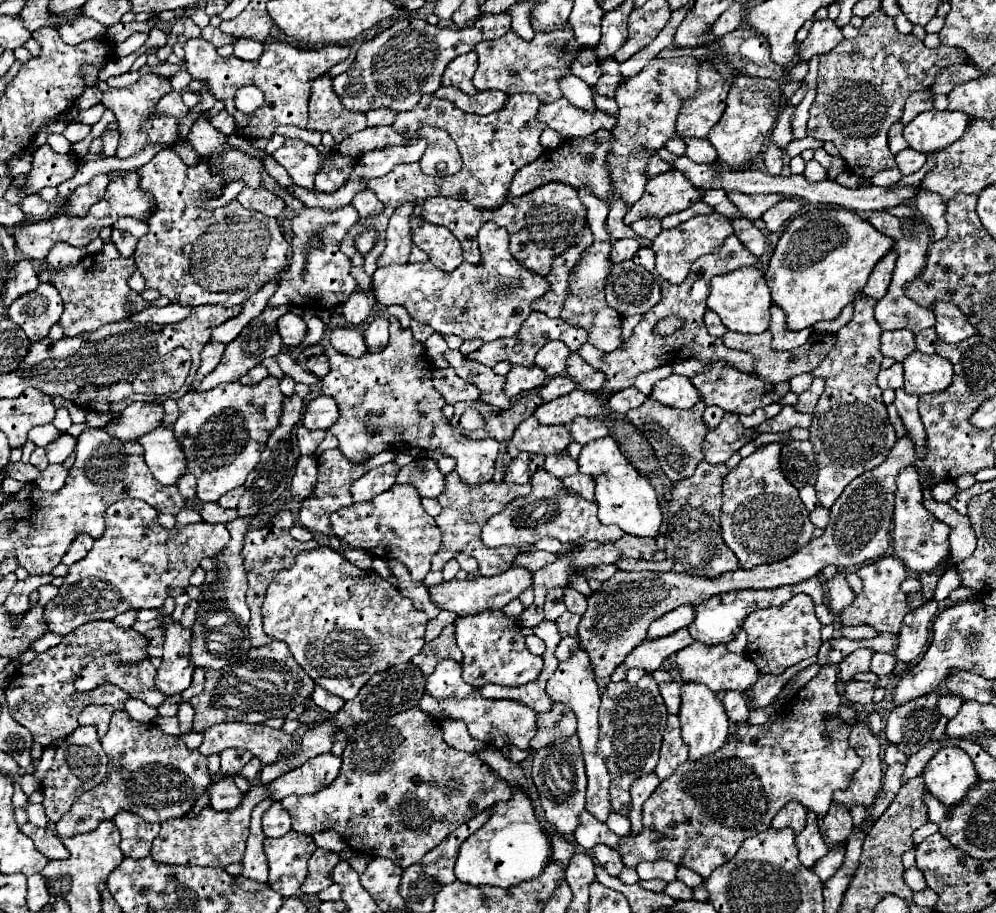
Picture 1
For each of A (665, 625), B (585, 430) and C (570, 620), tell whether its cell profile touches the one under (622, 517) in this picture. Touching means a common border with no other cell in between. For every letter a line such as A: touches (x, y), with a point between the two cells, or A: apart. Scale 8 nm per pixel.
A: apart
B: touches (595, 440)
C: apart

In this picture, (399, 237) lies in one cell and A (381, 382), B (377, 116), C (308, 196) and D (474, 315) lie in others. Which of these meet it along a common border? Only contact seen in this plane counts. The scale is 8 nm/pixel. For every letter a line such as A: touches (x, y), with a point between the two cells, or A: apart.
A: apart
B: apart
C: apart
D: touches (392, 264)

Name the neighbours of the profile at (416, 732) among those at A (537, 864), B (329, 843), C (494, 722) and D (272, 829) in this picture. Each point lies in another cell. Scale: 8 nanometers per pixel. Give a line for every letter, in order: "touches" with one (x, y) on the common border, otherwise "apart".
A: touches (503, 800)
B: touches (335, 831)
C: touches (427, 713)
D: touches (287, 813)

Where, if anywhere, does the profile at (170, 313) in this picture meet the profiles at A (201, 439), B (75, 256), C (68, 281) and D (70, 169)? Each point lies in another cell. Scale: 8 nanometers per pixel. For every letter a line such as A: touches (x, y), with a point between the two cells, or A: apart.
A: apart
B: apart
C: touches (140, 311)
D: apart

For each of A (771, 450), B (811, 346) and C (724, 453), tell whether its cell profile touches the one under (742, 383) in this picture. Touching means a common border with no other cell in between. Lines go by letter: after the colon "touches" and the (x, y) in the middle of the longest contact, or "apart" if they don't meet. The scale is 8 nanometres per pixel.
A: apart
B: touches (767, 379)
C: touches (732, 412)

